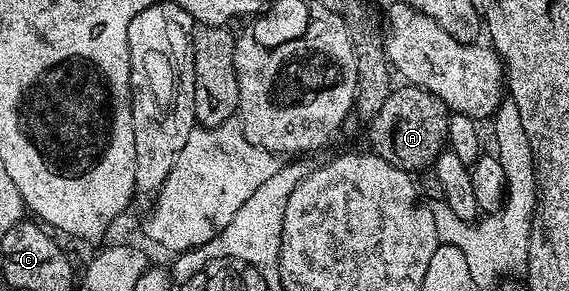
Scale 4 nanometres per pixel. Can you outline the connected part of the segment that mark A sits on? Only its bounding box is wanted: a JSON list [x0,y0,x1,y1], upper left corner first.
[368,86,451,174]

